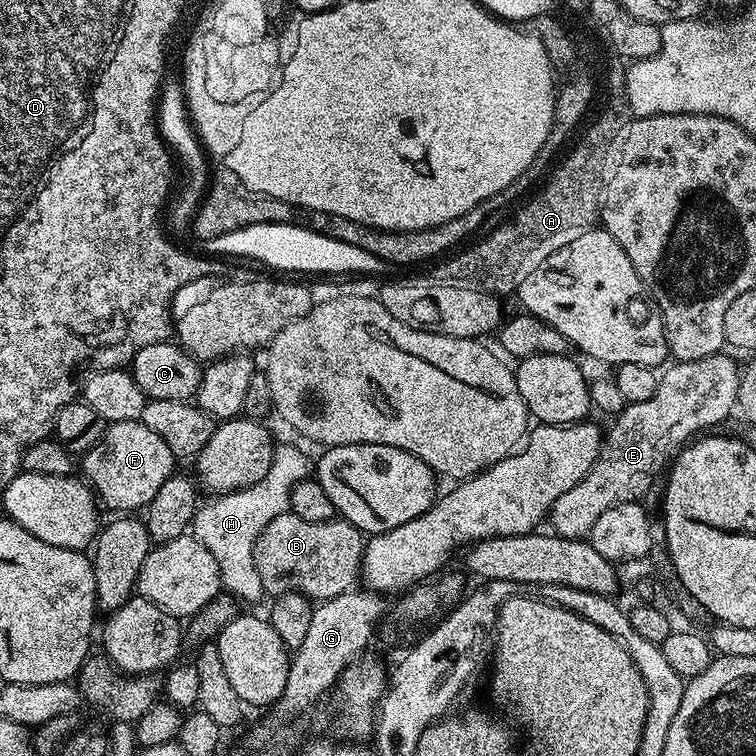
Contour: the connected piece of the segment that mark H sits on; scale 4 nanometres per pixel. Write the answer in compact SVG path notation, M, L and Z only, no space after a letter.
M292 444L275 445L270 470L258 482L249 488L238 488L235 492L217 495L209 504L201 503L196 510L196 516L190 525L191 535L214 554L214 562L218 562L220 583L223 591L237 601L245 600L248 604L256 604L266 595L262 578L254 562L254 546L262 530L274 518L290 509L290 494L298 482L309 479L310 460L300 448Z

